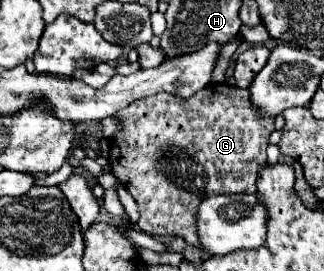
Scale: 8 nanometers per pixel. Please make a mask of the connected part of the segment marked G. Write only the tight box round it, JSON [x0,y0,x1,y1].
[109,84,275,248]

